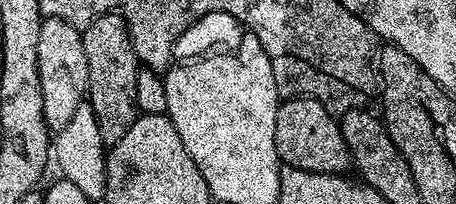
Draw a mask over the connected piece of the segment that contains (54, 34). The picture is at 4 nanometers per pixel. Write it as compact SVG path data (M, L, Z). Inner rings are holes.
M56 16L41 19L38 30L38 78L42 86L44 123L53 133L70 122L74 110L85 101L88 91L88 67L81 29Z

